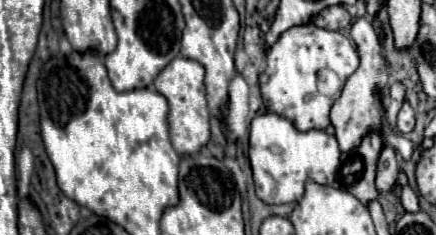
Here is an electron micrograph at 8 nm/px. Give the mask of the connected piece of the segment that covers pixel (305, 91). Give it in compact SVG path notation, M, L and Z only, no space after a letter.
M313 23L291 27L281 33L279 39L267 49L267 67L259 75L261 97L269 113L289 119L297 131L325 129L329 125L329 111L337 97L319 95L315 87L315 75L319 69L333 69L343 81L359 67L355 43L339 31L321 29Z

